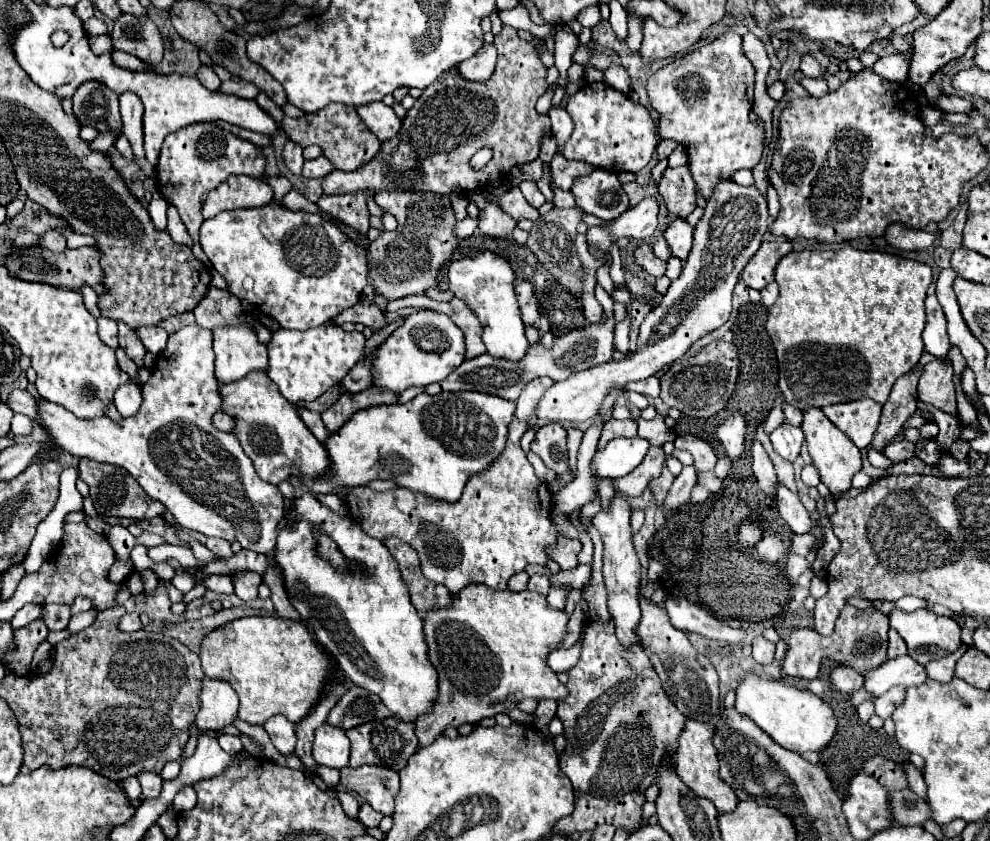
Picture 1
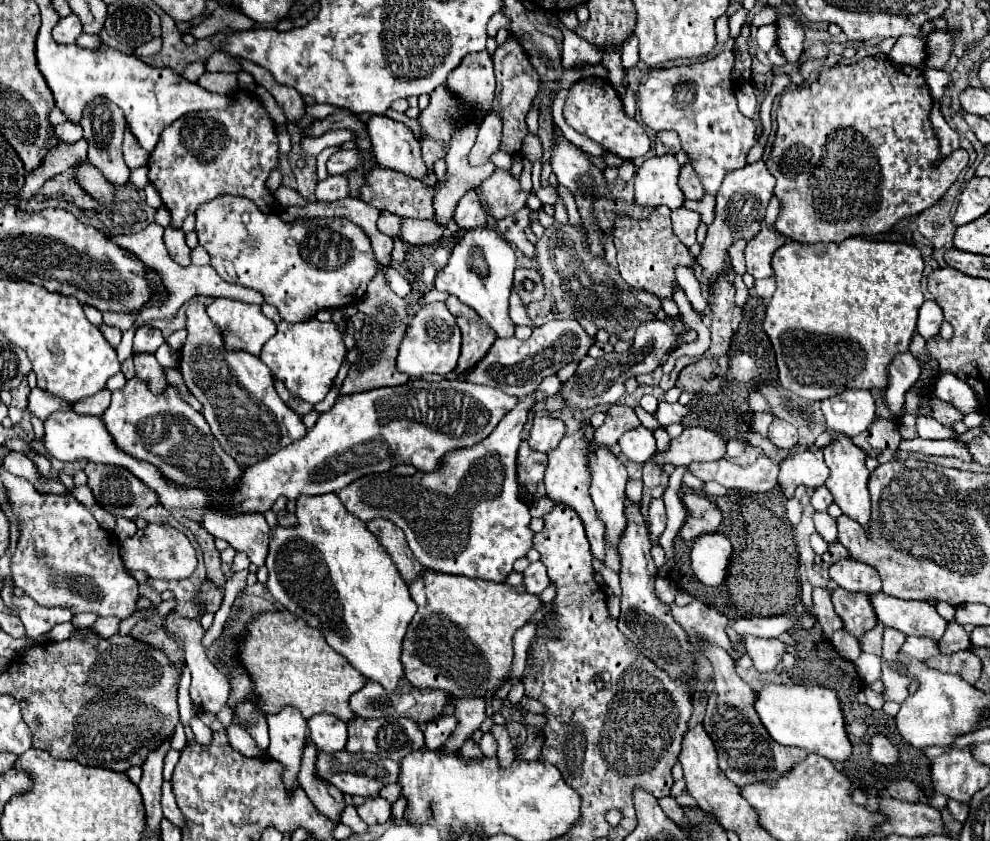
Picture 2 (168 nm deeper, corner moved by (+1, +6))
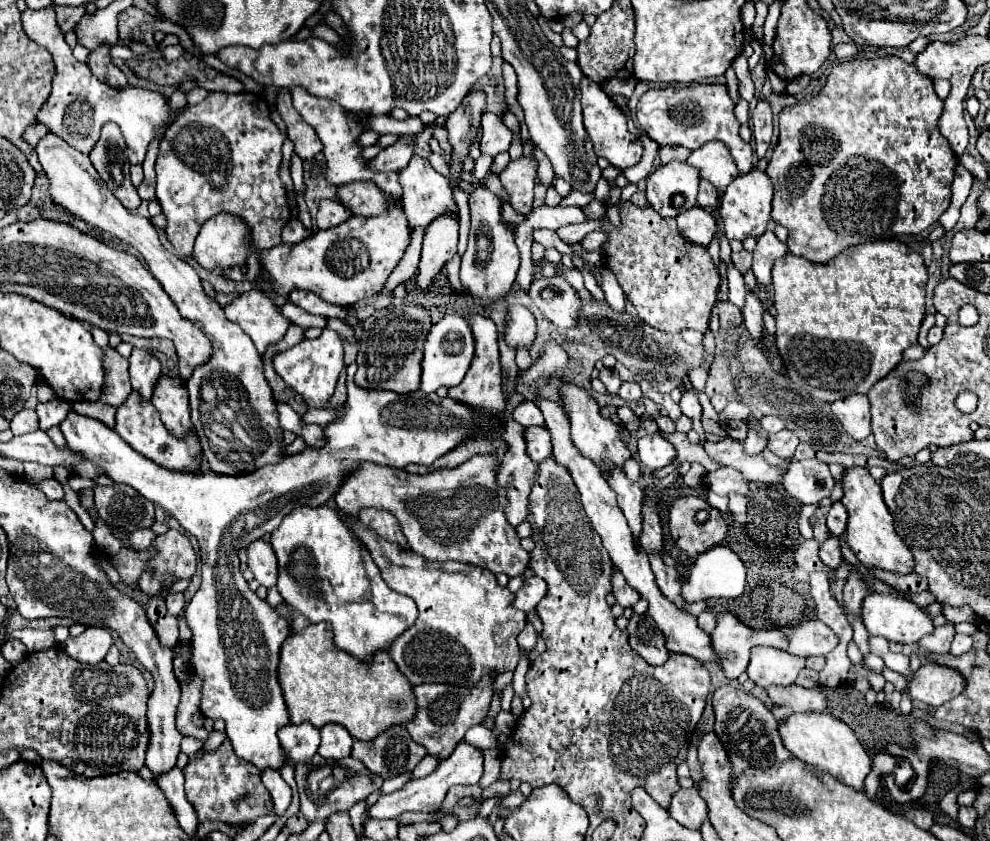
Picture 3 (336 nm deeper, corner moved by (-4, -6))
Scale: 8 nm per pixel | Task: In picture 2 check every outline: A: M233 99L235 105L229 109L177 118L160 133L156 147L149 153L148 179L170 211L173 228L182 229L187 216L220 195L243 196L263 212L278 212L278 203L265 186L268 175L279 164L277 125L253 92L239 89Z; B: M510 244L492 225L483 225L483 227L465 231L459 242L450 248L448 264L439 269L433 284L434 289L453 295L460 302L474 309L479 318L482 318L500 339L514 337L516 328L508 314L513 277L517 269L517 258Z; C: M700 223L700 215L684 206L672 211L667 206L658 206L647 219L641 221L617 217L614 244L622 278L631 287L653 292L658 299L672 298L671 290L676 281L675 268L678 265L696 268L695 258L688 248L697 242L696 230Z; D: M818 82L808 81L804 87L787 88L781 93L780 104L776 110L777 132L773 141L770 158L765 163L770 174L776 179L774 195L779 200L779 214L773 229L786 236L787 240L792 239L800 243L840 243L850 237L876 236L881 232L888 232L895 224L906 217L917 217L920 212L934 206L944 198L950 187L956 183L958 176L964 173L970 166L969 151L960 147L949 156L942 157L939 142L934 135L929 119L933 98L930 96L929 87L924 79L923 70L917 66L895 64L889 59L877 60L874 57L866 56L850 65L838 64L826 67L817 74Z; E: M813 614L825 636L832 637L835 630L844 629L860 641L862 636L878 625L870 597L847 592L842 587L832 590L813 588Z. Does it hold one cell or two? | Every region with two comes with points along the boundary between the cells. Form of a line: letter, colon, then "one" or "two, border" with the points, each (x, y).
A: one
B: one
C: two, border (671, 211), (671, 230), (687, 248)
D: one
E: two, border (831, 590), (830, 601), (843, 627)

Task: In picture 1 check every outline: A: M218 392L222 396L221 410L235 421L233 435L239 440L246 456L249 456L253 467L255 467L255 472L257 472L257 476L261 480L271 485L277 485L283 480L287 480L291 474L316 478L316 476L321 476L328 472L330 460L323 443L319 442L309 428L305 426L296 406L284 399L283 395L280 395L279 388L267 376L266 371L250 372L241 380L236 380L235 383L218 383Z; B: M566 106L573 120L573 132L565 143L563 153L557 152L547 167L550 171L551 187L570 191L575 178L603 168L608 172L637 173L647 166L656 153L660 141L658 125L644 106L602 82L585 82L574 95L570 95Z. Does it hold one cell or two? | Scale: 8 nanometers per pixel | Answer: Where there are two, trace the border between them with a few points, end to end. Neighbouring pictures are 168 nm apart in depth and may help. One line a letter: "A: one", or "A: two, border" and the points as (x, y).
A: one
B: two, border (562, 155), (571, 160), (585, 161), (596, 168)

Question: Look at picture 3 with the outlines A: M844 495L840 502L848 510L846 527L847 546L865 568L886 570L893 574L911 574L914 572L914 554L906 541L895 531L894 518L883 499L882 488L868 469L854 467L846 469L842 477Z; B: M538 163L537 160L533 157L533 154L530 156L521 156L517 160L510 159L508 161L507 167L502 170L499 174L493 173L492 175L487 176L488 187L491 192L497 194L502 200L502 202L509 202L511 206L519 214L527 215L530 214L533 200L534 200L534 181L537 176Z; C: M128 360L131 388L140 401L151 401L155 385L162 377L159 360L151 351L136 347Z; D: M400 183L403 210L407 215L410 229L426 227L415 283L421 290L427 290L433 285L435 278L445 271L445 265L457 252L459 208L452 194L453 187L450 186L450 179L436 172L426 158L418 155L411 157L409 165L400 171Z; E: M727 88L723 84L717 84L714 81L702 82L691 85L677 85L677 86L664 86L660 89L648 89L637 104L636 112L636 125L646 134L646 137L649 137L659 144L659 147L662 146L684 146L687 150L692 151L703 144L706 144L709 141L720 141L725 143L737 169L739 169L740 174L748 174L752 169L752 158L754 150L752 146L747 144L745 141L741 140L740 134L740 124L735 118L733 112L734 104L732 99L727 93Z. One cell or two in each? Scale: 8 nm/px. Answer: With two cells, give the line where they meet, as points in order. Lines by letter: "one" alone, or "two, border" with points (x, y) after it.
A: one
B: two, border (498, 174), (499, 182), (508, 193), (510, 202)
C: one
D: two, border (456, 215), (442, 214), (425, 226)
E: one

